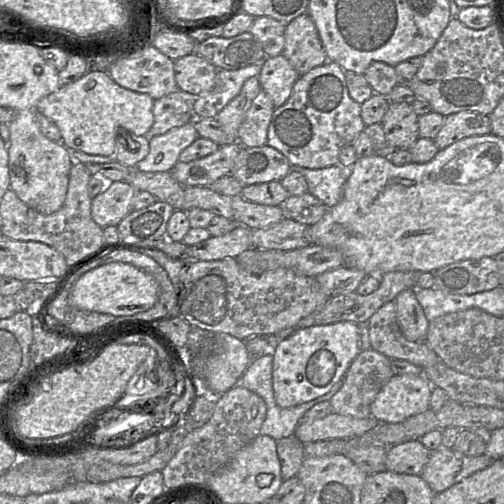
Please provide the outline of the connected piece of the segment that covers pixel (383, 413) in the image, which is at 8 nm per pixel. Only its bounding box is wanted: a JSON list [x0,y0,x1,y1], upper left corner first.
[370,375,431,423]

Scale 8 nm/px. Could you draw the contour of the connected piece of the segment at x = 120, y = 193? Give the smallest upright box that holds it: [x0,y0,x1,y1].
[91,181,137,228]

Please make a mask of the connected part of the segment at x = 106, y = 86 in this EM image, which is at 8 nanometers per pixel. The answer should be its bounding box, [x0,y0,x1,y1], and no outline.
[38,71,154,156]

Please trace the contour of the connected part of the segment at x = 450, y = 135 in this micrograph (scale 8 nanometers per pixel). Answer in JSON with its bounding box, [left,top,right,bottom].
[434,111,491,149]

